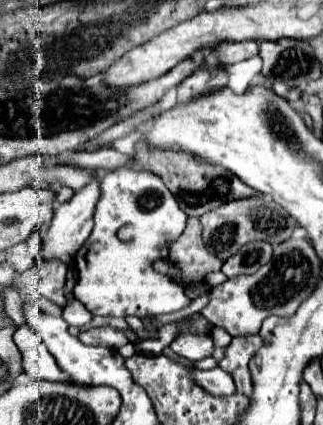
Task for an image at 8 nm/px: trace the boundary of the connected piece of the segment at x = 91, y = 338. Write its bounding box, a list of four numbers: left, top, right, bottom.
[77,327,129,349]

